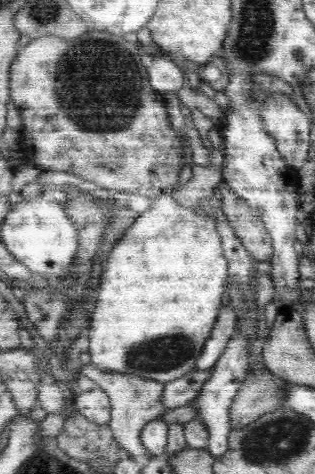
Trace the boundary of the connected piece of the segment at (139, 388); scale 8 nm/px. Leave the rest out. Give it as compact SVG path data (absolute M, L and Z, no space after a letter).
M91 364L82 366L80 373L92 380L96 387L107 393L111 403L109 427L115 440L119 443L120 449L124 451L124 455L132 458L152 457L152 452L146 449L144 442L141 441L141 431L150 421L156 420L158 415L172 411L162 400L165 385L142 377L100 372L100 369Z

